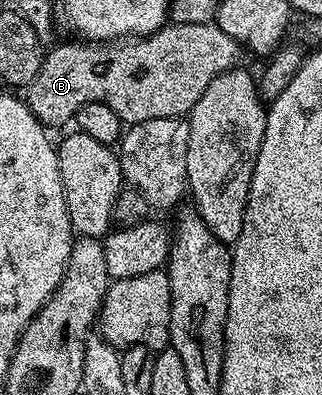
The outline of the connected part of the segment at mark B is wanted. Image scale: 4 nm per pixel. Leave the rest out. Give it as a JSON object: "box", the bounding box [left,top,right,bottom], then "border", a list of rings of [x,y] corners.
{"box":[27,23,243,127],"border":[[[166,23],[150,33],[148,37],[118,39],[112,43],[90,43],[84,39],[72,39],[66,45],[57,45],[46,52],[39,67],[39,75],[31,79],[27,87],[29,110],[46,127],[65,125],[76,118],[79,107],[87,103],[107,103],[122,123],[138,125],[147,119],[164,117],[185,117],[199,103],[199,95],[207,91],[211,79],[220,73],[227,73],[238,64],[237,56],[243,53],[231,35],[227,35],[217,24]]]}

